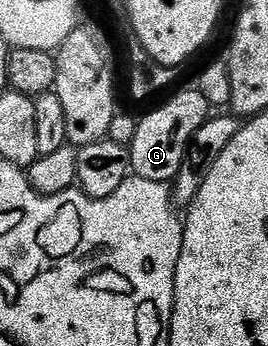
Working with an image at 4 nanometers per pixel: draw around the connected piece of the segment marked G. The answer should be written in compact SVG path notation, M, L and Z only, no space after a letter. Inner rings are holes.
M191 87L184 93L179 93L176 97L168 99L164 105L156 107L152 113L147 113L144 117L138 118L139 126L131 140L131 168L130 172L141 179L153 179L154 181L174 182L177 171L181 171L183 160L187 157L187 149L191 146L193 135L200 127L207 122L209 116L209 106L205 95L199 93L198 88Z

